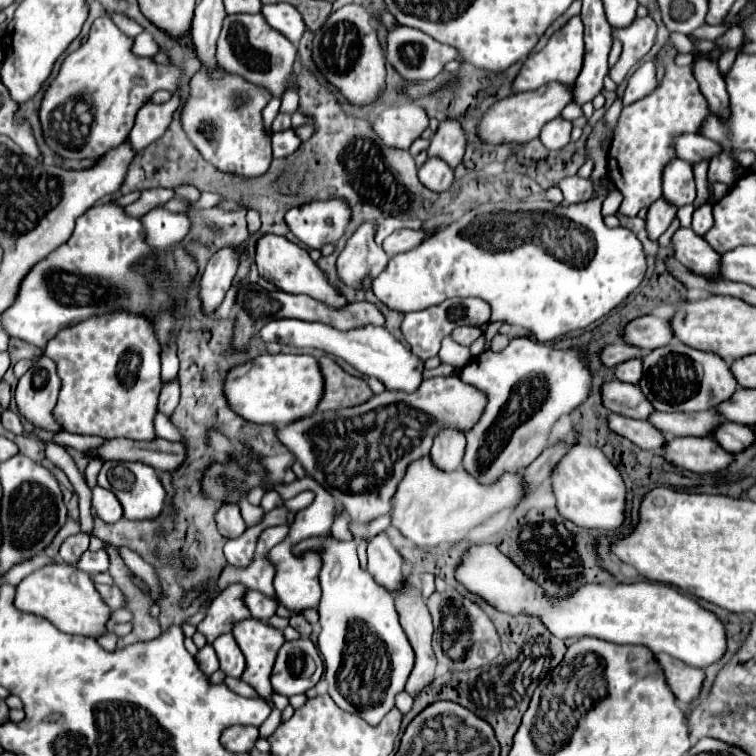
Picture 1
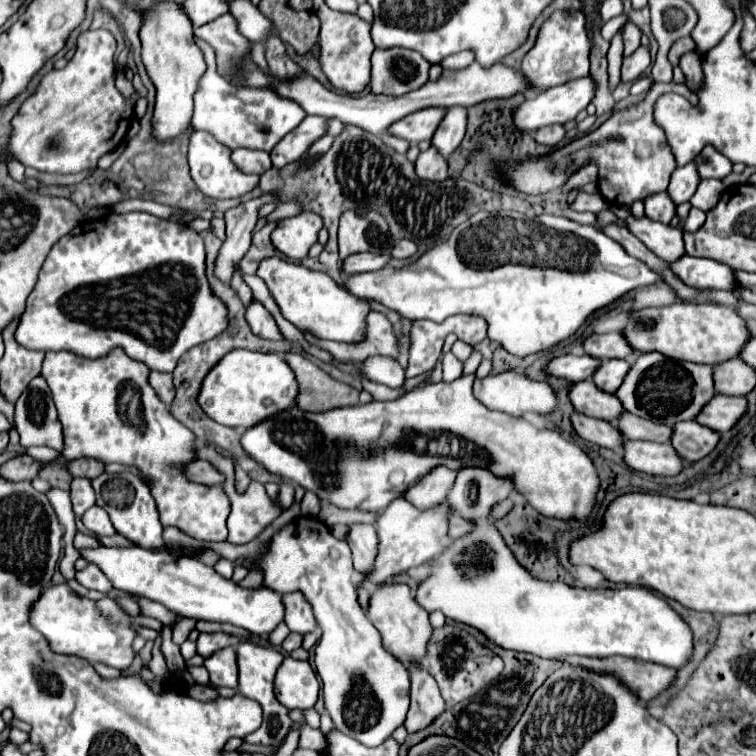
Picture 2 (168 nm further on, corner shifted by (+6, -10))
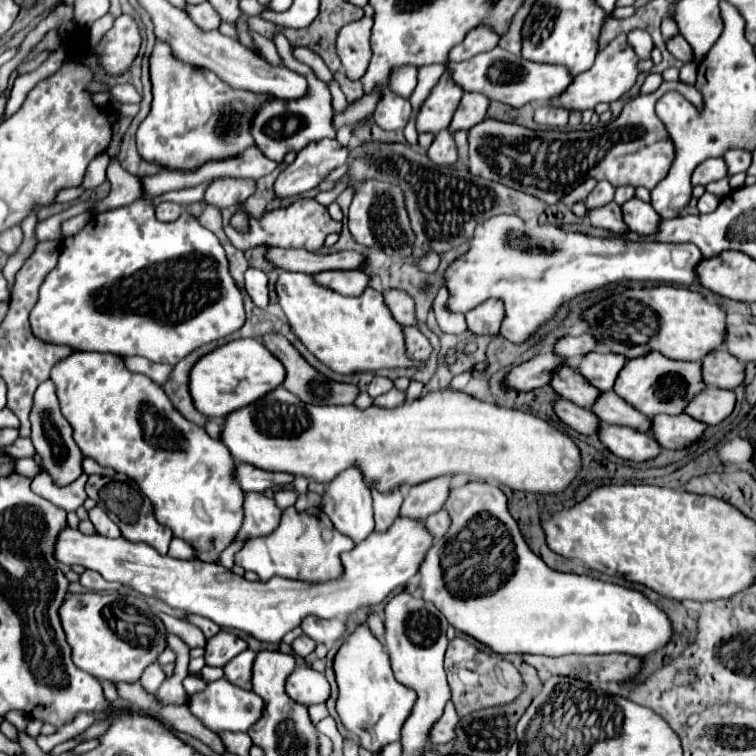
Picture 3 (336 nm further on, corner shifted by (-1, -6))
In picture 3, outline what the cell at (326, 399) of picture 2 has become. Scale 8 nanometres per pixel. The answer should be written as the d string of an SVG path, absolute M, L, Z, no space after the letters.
M266 334L262 336L262 344L284 364L286 368L286 380L282 382L282 386L292 392L294 396L298 396L302 402L306 404L338 404L338 406L344 406L344 404L352 404L354 398L358 396L358 388L354 384L338 384L338 382L332 382L328 378L324 378L322 374L318 374L300 354L298 350L280 334Z

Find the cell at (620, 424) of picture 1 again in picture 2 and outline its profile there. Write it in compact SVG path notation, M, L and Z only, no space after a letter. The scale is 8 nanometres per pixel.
M579 412L571 416L571 422L583 440L609 448L609 450L623 450L625 440L623 440L623 434L615 428L615 424L603 422L599 418L589 418Z

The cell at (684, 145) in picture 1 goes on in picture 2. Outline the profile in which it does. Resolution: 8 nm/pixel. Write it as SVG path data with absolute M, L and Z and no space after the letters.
M707 146L693 162L699 168L701 178L717 178L717 180L725 178L733 166L723 154L715 152L713 146Z

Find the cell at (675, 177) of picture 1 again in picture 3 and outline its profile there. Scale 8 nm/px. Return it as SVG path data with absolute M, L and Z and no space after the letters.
M708 158L704 160L692 174L692 184L710 184L714 180L722 180L722 178L728 178L728 172L726 172L726 162L722 158Z

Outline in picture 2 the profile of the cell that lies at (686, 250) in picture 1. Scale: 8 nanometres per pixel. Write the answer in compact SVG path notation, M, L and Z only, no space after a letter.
M613 206L613 212L617 214L617 218L623 218L627 222L627 228L651 252L655 252L665 262L675 262L683 254L687 254L685 248L683 248L683 230L681 228L673 228L673 226L667 226L667 224L661 224L661 222L653 222L647 216L637 220L637 218L631 216L631 212L627 212L621 206Z

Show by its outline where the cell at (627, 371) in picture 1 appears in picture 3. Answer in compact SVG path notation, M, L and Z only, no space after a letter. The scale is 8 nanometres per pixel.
M588 352L582 362L576 366L576 370L600 392L612 390L618 372L622 370L626 358L618 354L606 354L606 352Z

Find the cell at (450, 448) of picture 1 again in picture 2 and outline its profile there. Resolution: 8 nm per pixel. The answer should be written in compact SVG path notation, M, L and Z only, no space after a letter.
M435 466L427 476L423 476L415 486L405 492L405 498L417 508L431 508L447 498L457 472L447 466Z

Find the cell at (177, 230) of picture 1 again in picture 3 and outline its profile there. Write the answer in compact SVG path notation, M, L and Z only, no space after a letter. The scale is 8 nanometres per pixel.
M298 198L294 204L286 208L268 210L260 218L250 218L250 232L234 232L234 228L226 226L226 236L242 252L256 248L256 246L304 248L308 252L318 252L324 246L324 238L340 230L342 230L342 222L332 220L328 210L322 204L318 204L314 198Z

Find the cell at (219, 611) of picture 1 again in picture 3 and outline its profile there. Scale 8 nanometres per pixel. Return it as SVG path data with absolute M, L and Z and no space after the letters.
M220 630L214 638L210 638L206 642L206 652L204 652L204 660L208 666L218 666L224 668L224 664L228 664L234 656L238 656L242 650L246 650L248 644L234 636L232 632Z

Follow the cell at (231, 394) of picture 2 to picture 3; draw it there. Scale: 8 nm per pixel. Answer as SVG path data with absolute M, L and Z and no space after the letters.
M240 338L230 340L224 346L218 346L216 350L202 356L192 372L190 372L190 396L194 400L194 408L209 417L205 426L206 432L214 439L220 439L224 429L224 419L230 412L262 398L270 390L282 384L286 376L286 370L278 358L274 358L266 346L256 338Z

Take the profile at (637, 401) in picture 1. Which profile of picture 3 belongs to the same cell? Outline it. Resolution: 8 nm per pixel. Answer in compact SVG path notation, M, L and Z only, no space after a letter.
M560 364L552 378L550 378L550 386L554 388L554 392L566 400L572 400L574 404L582 406L582 408L590 408L594 404L594 400L598 398L598 390L588 384L576 370L572 370L572 366L568 364Z

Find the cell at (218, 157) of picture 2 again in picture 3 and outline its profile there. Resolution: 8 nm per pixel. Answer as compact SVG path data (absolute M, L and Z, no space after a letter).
M220 178L210 184L206 190L206 204L216 208L230 208L236 204L242 204L248 196L252 196L256 190L254 180L246 178Z

